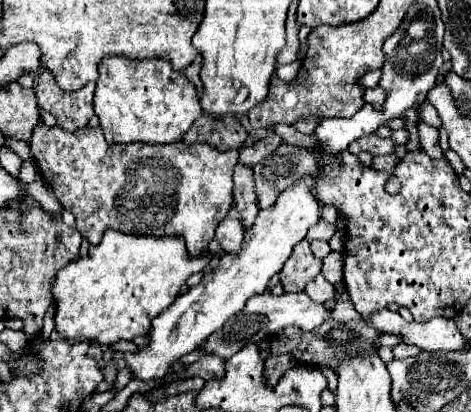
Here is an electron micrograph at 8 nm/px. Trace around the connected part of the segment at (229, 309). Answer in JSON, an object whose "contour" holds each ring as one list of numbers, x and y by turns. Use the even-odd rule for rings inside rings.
{"contour":[[301,177,301,181,297,181,295,185,291,185,287,191,283,191,277,199,277,203,269,209,261,209,257,219,253,221,253,225,245,231,245,237,243,237,243,245,239,249,239,253,225,253,217,267,211,271,211,275,203,275,201,283,191,287,187,293,179,295,175,299,175,303,165,309,163,313,159,313,153,323,151,323,151,331,149,331,149,345,147,347,141,347,137,353,125,353,125,361,127,361,127,367,131,367,133,371,133,377,135,379,141,379,141,381,163,381,167,375,169,375,169,365,177,359,181,359,183,355,195,351,213,331,221,329,223,323,233,317,235,313,239,313,243,307,245,307,245,301,253,295,259,295,259,293,265,293,267,285,269,285,269,279,279,273,287,261,287,257,291,255,293,247,305,239,307,231,311,225,315,225,319,221,319,201,315,199,313,195,313,187,315,187,315,181,313,177]]}

